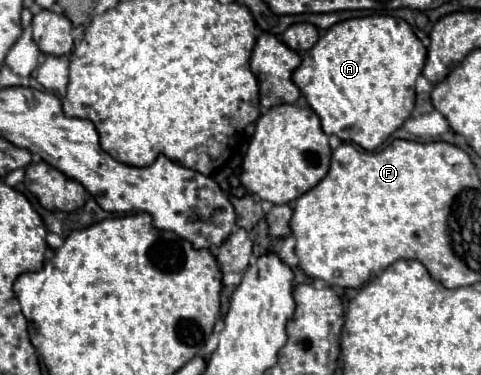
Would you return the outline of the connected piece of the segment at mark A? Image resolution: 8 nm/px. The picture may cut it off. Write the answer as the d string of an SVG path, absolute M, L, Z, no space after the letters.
M364 16L364 18L350 18L350 20L344 20L344 22L338 22L334 24L330 30L326 30L326 34L316 42L316 46L312 46L312 50L304 52L302 56L302 64L294 70L292 74L292 82L300 88L300 92L306 96L310 108L320 116L320 122L322 122L322 130L332 136L336 134L342 142L354 142L358 146L362 146L364 150L376 150L394 130L398 130L404 120L410 116L412 108L414 108L414 98L416 98L416 92L414 92L414 82L416 78L422 74L422 68L424 68L424 62L426 62L426 48L422 46L422 42L416 38L416 34L412 32L410 24L406 20L400 20L400 18L392 18L392 16Z

